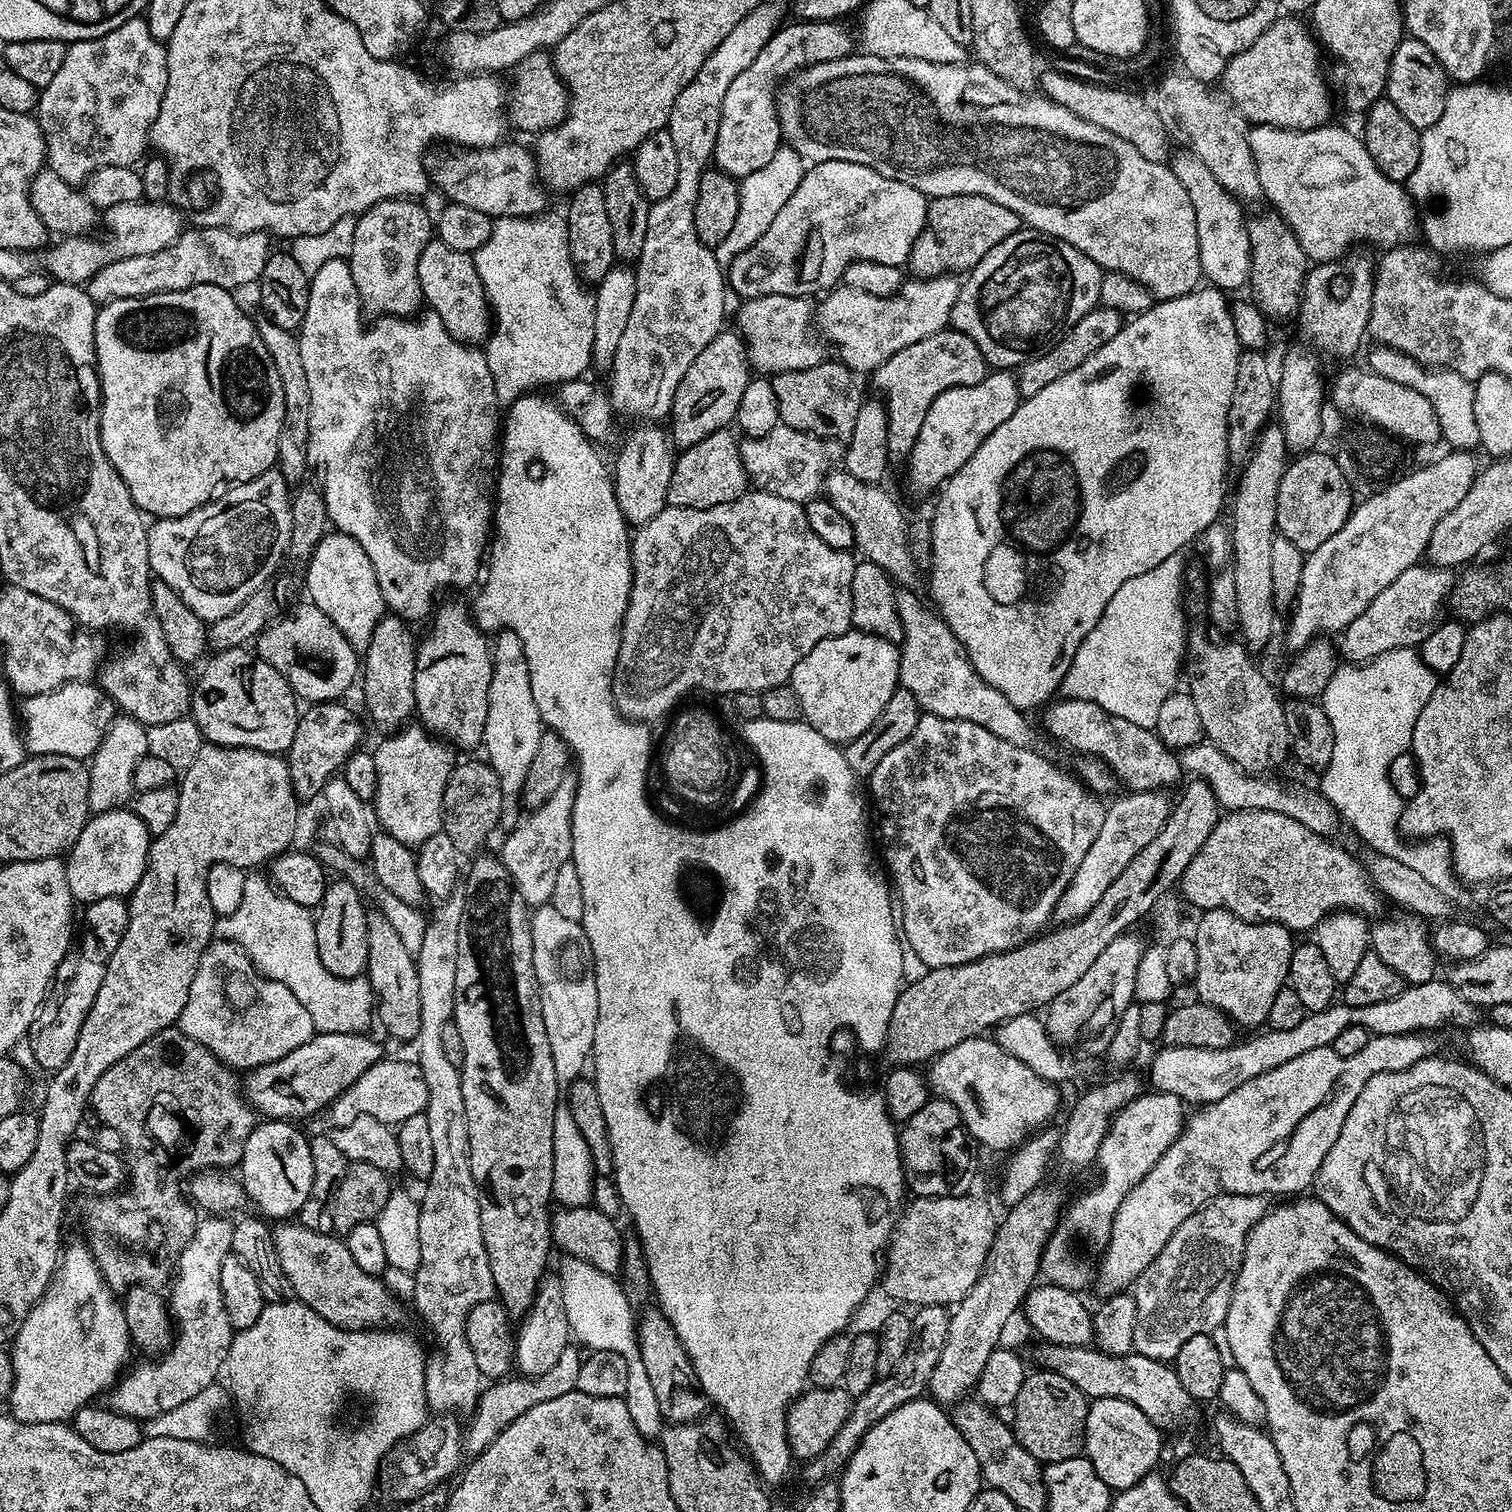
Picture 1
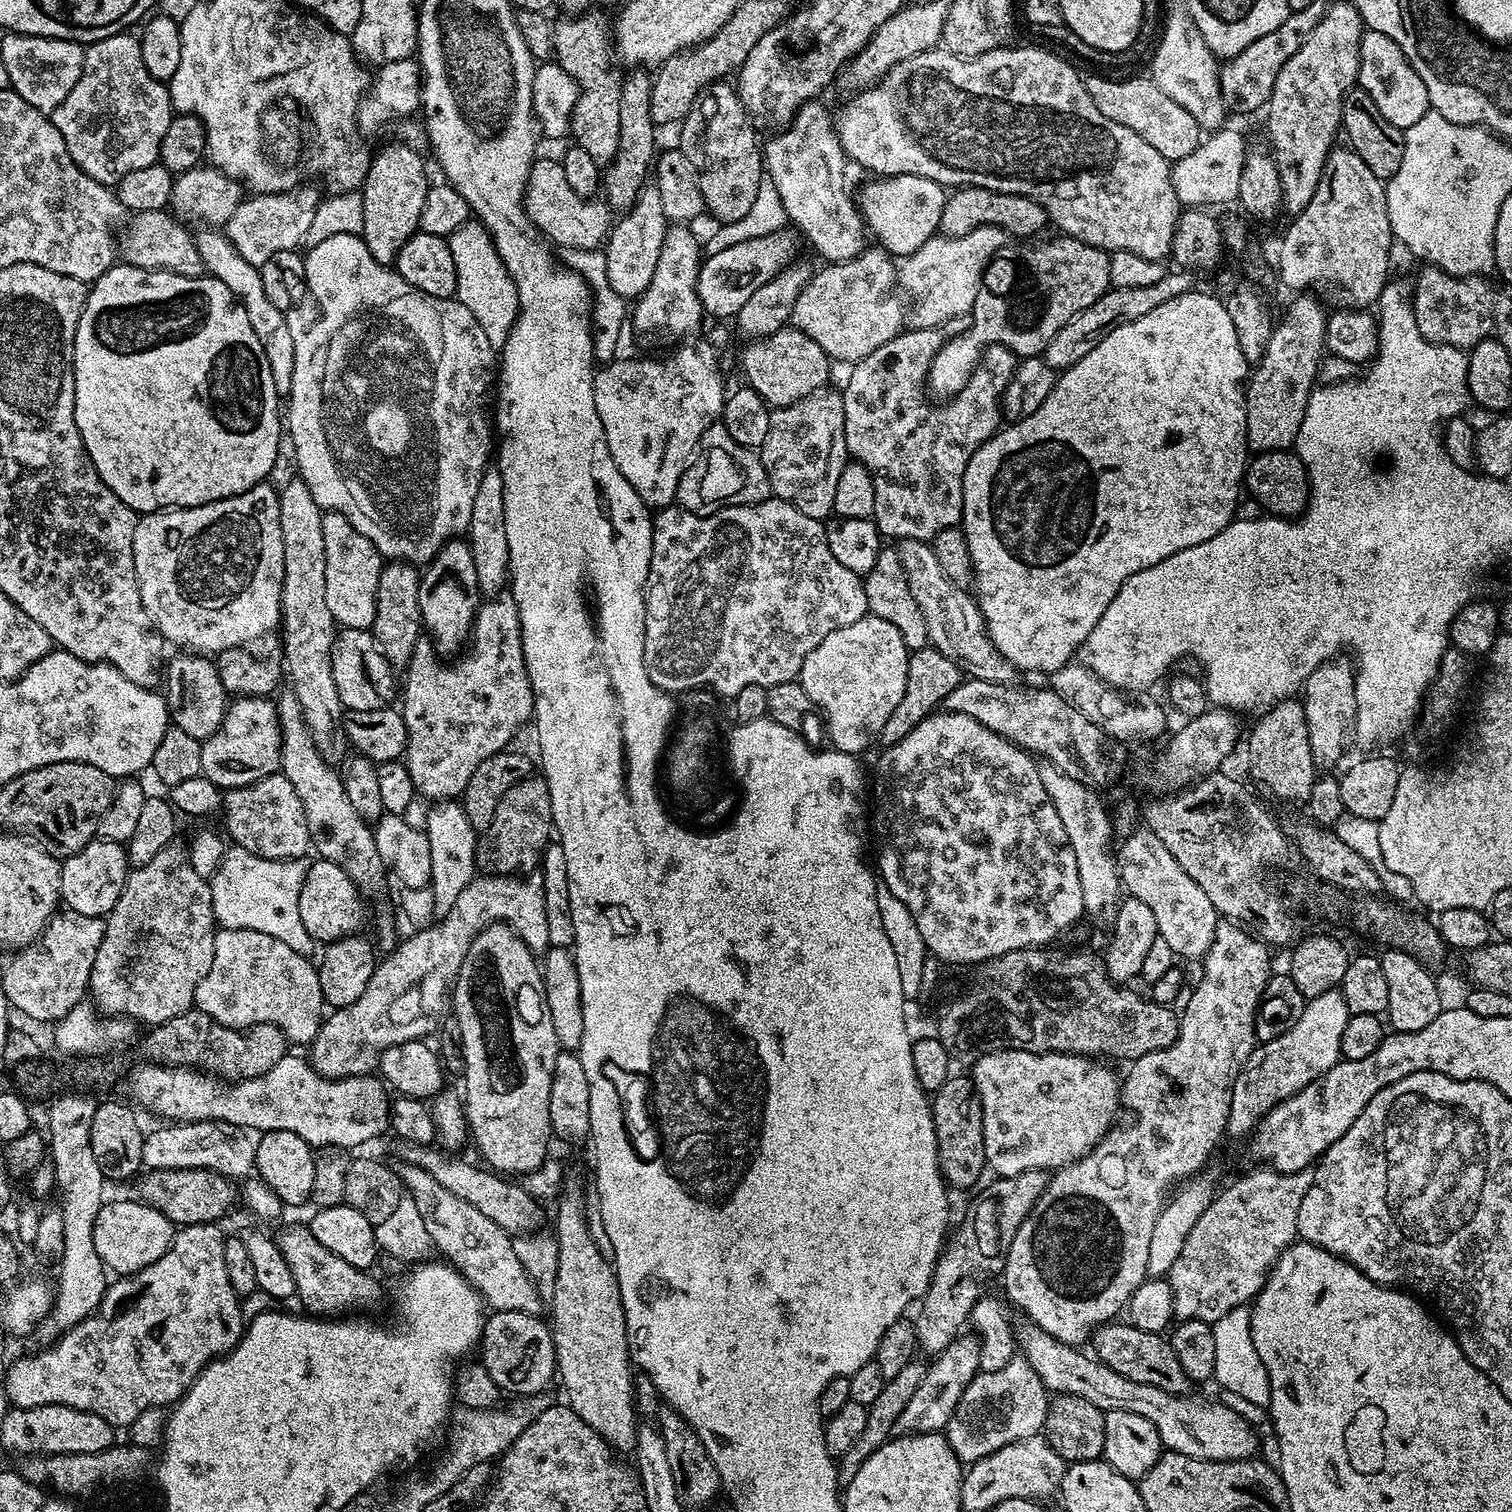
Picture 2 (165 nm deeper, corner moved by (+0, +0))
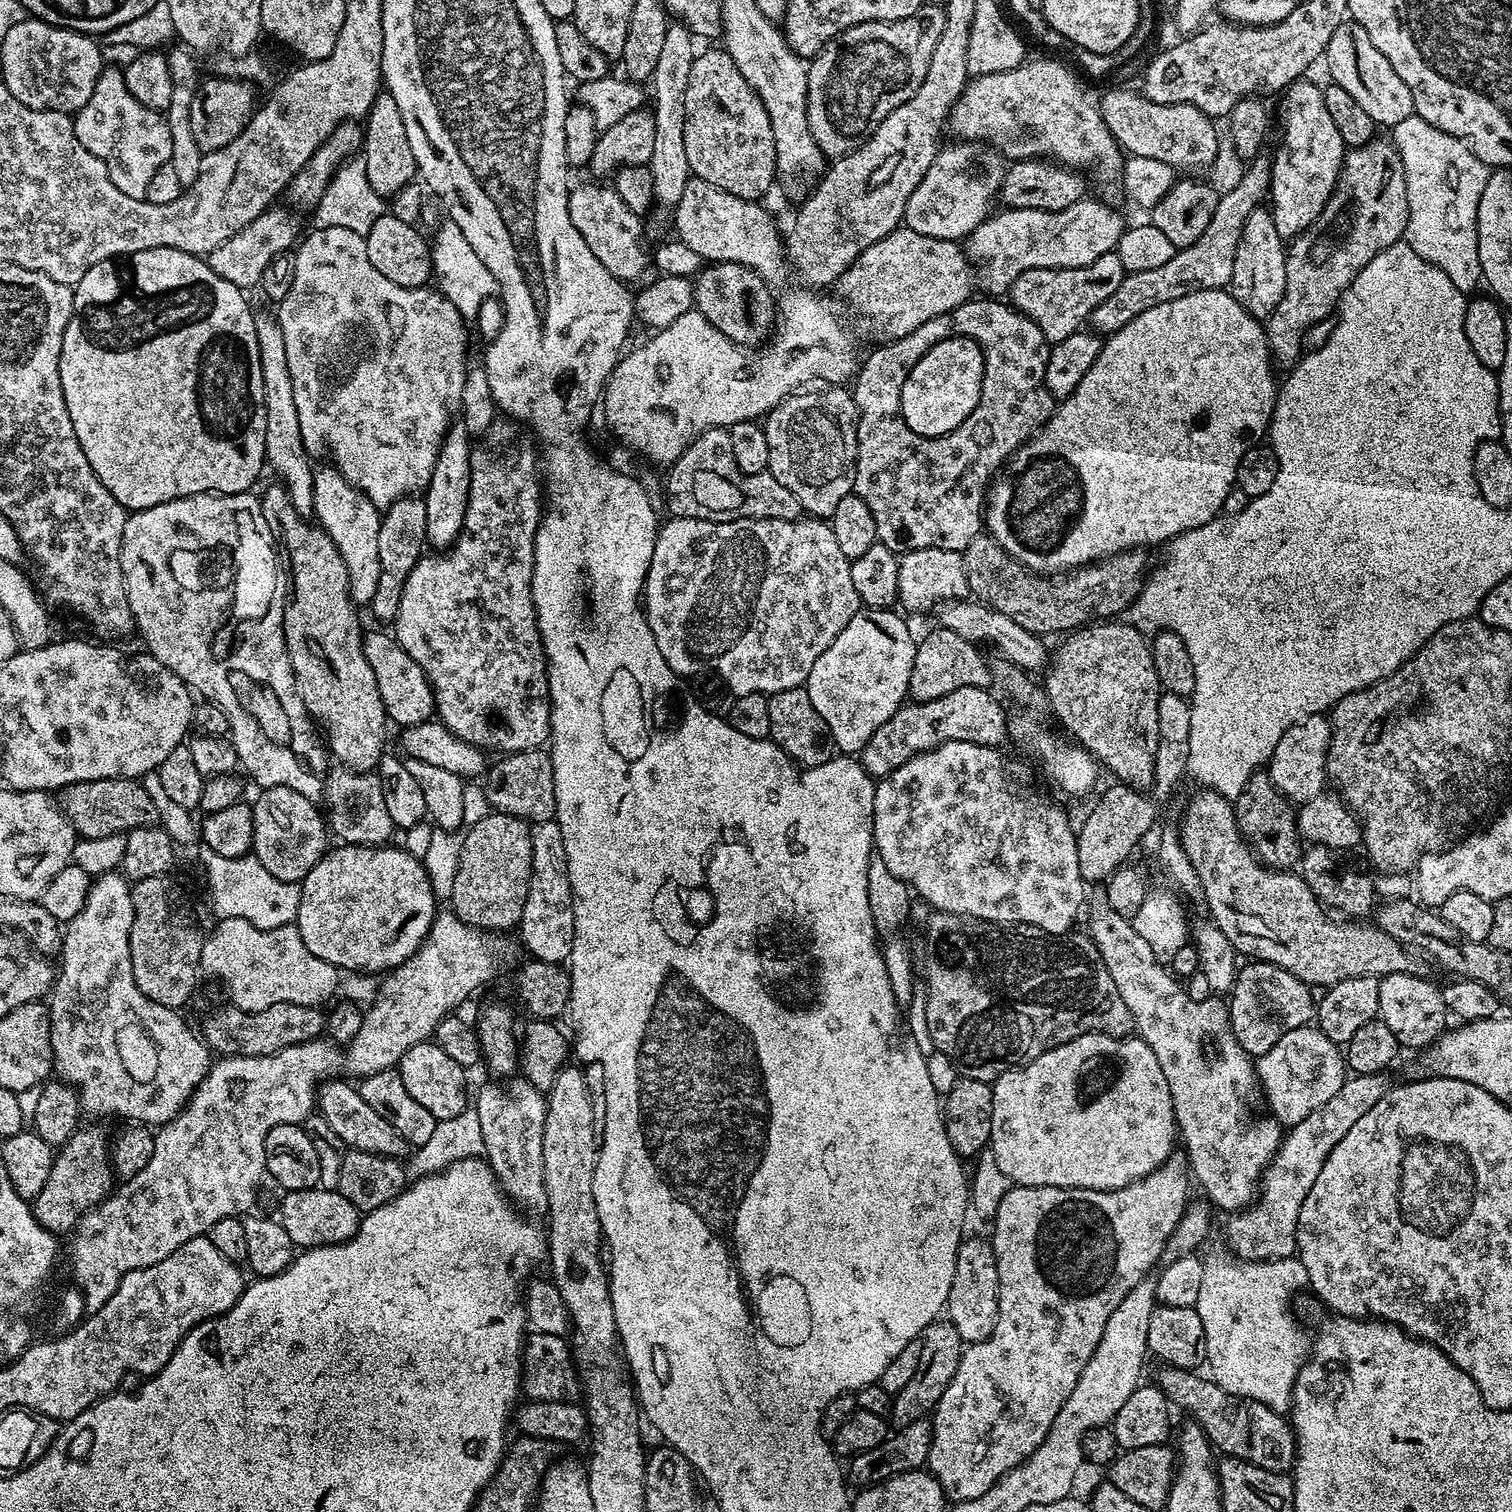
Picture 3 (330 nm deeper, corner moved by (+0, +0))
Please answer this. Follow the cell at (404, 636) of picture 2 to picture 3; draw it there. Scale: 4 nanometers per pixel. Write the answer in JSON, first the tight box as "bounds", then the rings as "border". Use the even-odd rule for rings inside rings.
{"bounds":[370,495,426,621],"border":[[[419,495],[404,496],[394,502],[381,515],[378,530],[378,590],[374,590],[374,598],[370,611],[380,620],[395,621],[398,614],[398,602],[402,602],[402,588],[406,586],[408,575],[420,557],[425,555],[426,541],[426,506]]]}

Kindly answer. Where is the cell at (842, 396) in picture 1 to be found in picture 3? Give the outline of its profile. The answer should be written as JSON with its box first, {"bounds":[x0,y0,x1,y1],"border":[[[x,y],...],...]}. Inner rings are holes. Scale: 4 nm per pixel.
{"bounds":[694,260,778,346],"border":[[[729,260],[712,262],[701,267],[694,277],[694,308],[734,343],[760,346],[769,339],[778,320],[778,304],[774,292],[772,296],[768,288],[771,288],[769,281],[758,275],[755,268],[747,268]]]}

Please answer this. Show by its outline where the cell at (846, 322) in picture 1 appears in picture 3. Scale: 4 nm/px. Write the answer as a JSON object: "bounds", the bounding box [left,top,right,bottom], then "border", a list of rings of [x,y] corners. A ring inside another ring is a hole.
{"bounds":[962,198,1126,298],"border":[[[1091,198],[1057,212],[1017,208],[1004,208],[998,212],[989,215],[962,244],[969,261],[978,269],[979,275],[980,272],[984,275],[988,283],[987,295],[992,298],[1003,297],[1003,292],[1031,268],[1090,266],[1090,262],[1102,258],[1102,254],[1116,251],[1116,244],[1126,227],[1122,213]]]}

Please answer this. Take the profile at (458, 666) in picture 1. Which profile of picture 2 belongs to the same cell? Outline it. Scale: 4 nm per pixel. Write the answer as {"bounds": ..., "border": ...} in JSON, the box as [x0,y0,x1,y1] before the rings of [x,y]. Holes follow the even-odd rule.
{"bounds":[418,538,481,657],"border":[[[453,538],[442,546],[442,550],[438,550],[434,559],[420,572],[418,586],[420,623],[441,657],[455,657],[469,643],[472,621],[476,618],[476,610],[481,602],[478,570],[474,570],[474,554],[467,542]]]}

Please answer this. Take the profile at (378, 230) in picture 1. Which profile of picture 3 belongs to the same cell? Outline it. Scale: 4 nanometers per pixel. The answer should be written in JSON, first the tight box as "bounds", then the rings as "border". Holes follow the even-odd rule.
{"bounds":[362,90,418,198],"border":[[[381,90],[374,98],[366,123],[368,128],[366,124],[362,132],[362,159],[366,176],[377,194],[391,198],[417,179],[418,169],[414,162],[414,150],[410,150],[410,138],[406,138],[406,125],[402,122],[398,102],[394,102],[386,90]]]}

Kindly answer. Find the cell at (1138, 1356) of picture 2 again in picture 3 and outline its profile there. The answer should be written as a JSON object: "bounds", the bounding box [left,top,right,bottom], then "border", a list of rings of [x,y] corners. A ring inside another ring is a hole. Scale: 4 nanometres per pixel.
{"bounds":[1158,1366,1296,1473],"border":[[[1171,1366],[1161,1369],[1158,1387],[1164,1392],[1169,1405],[1185,1408],[1192,1415],[1189,1417],[1203,1429],[1217,1453],[1262,1466],[1262,1470],[1291,1473],[1296,1462],[1296,1431],[1285,1413],[1270,1410],[1270,1406],[1262,1406],[1262,1402],[1226,1394],[1215,1380],[1207,1375],[1199,1376],[1199,1371]]]}

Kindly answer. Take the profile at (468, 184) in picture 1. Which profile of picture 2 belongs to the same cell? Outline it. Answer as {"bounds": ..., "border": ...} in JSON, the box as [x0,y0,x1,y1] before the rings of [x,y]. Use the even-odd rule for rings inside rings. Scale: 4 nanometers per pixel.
{"bounds":[524,158,614,250],"border":[[[540,158],[533,164],[532,173],[528,175],[528,191],[524,194],[524,209],[541,235],[553,245],[561,244],[564,250],[600,248],[607,241],[614,223],[613,209],[603,199],[583,200],[574,194],[570,182],[566,182],[566,170],[559,159]]]}

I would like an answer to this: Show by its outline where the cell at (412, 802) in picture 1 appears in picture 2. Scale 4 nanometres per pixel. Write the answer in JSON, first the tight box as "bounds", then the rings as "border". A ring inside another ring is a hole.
{"bounds":[402,594,534,802],"border":[[[496,594],[489,600],[477,608],[470,643],[463,655],[451,661],[452,668],[444,665],[431,639],[421,638],[402,672],[402,711],[408,735],[402,762],[417,793],[428,802],[463,797],[470,774],[486,758],[505,751],[516,731],[534,716],[518,606],[511,594]]]}

